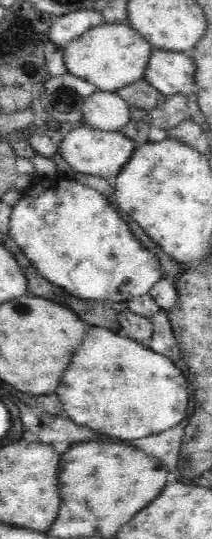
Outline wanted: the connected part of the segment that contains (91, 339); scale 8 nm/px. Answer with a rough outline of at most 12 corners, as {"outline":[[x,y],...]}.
{"outline":[[87,331],[57,395],[75,423],[121,439],[189,407],[171,359]]}

